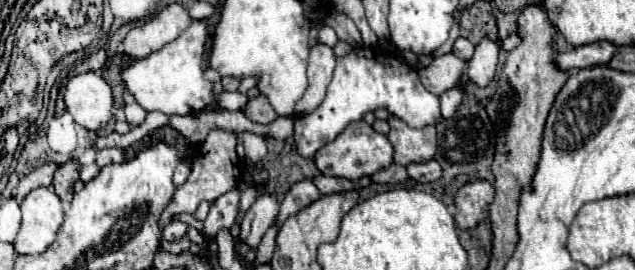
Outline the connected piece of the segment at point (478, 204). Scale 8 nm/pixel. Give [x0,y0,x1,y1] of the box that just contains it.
[455,180,493,230]

